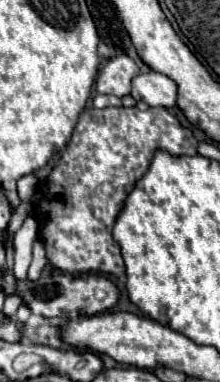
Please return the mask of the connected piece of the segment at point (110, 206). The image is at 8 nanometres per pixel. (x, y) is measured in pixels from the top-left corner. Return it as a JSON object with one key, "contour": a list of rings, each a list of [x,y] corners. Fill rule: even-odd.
{"contour":[[[136,106],[84,110],[68,146],[60,152],[56,168],[48,174],[46,182],[42,184],[42,200],[36,204],[36,214],[42,218],[40,238],[44,242],[46,256],[52,262],[52,266],[64,272],[104,272],[122,276],[124,260],[120,256],[120,246],[112,240],[112,226],[118,210],[124,204],[124,198],[134,188],[136,180],[148,170],[148,164],[156,148],[164,148],[174,156],[192,156],[196,154],[196,146],[198,140],[194,138],[192,130],[184,128],[178,122],[178,118],[172,116],[166,108],[148,108],[144,112]]]}

